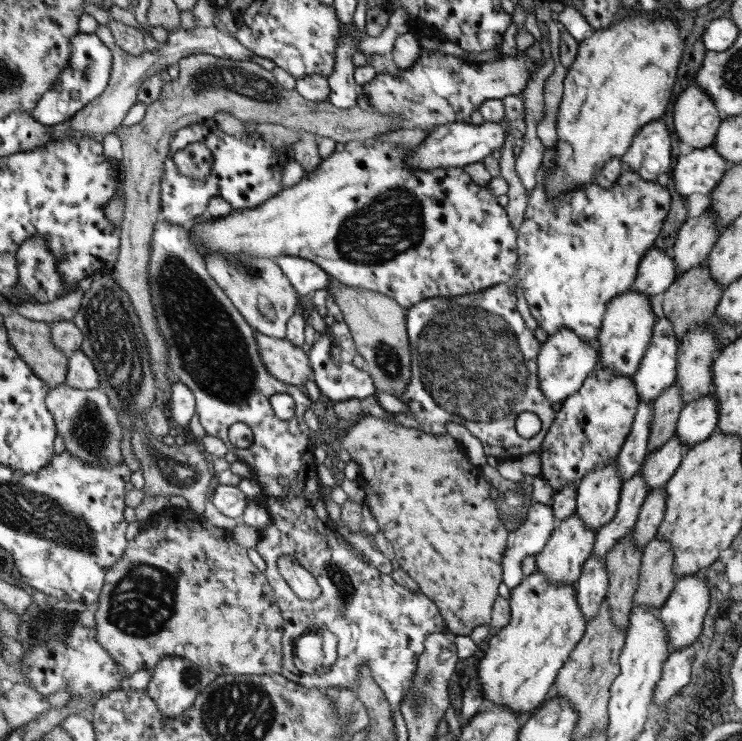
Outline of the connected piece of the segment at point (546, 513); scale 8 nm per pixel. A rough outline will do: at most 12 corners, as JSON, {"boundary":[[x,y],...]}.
{"boundary":[[533,501],[523,524],[508,532],[501,581],[525,578],[525,556],[545,546],[555,525],[551,504]]}

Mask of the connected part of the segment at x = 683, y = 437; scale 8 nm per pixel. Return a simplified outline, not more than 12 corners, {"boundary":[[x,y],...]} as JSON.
{"boundary":[[710,393],[683,404],[674,434],[688,448],[711,435]]}

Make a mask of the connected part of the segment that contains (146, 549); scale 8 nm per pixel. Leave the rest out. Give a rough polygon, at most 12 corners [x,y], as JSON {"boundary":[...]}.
{"boundary":[[153,513],[105,572],[95,640],[280,672],[283,617],[230,531]]}

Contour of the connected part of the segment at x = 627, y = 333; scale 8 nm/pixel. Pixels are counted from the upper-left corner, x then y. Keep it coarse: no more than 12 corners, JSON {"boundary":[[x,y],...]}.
{"boundary":[[648,294],[607,303],[597,368],[631,377],[656,318]]}

